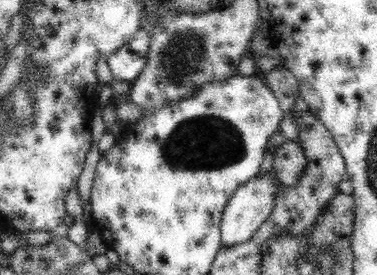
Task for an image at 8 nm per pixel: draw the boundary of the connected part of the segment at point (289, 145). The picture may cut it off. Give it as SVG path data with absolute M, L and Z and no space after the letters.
M285 140L277 147L272 170L282 185L293 187L306 168L305 150L297 140Z

